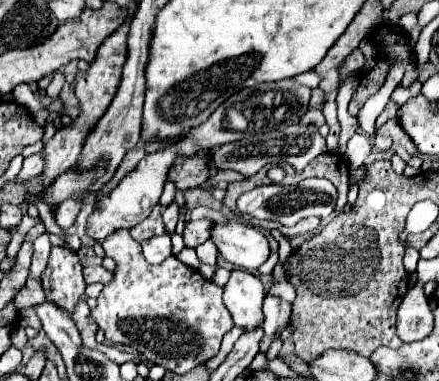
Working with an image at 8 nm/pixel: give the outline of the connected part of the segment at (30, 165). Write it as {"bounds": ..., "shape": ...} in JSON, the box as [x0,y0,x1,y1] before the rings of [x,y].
{"bounds":[21,153,45,179],"shape":[[[35,153],[35,155],[27,157],[27,159],[25,159],[25,163],[23,163],[23,169],[21,169],[21,177],[25,179],[27,175],[31,177],[31,175],[41,173],[43,165],[45,165],[45,157],[43,157],[43,153]]]}

